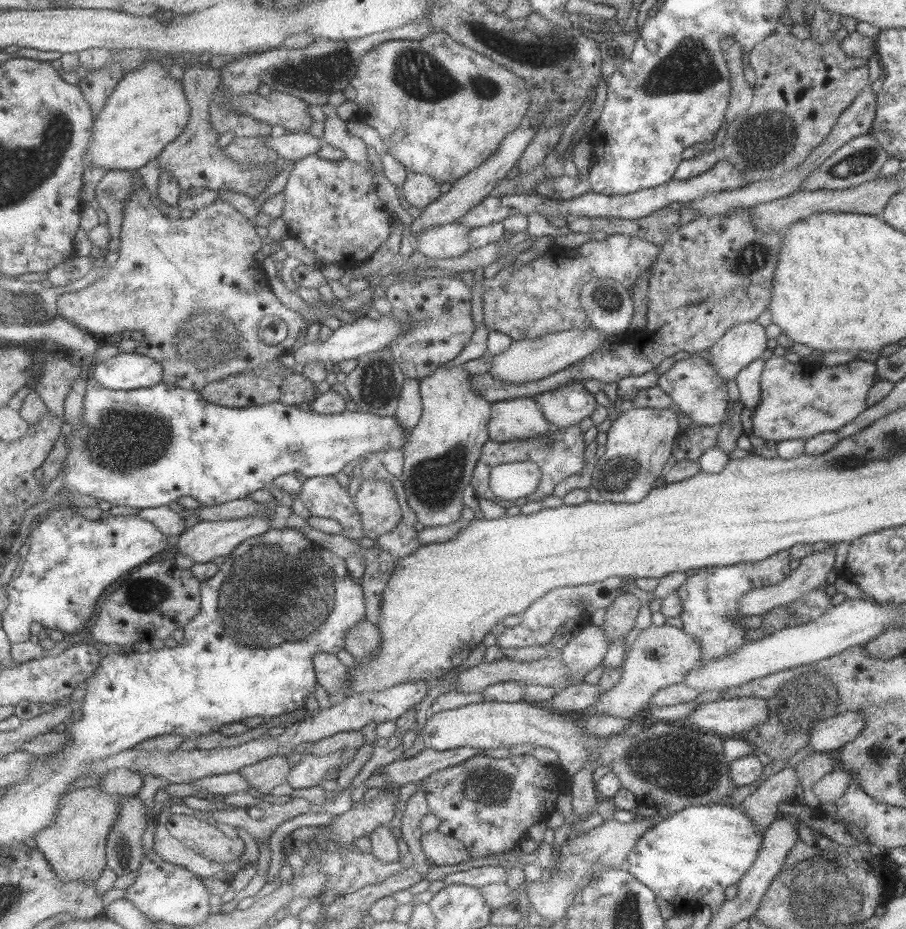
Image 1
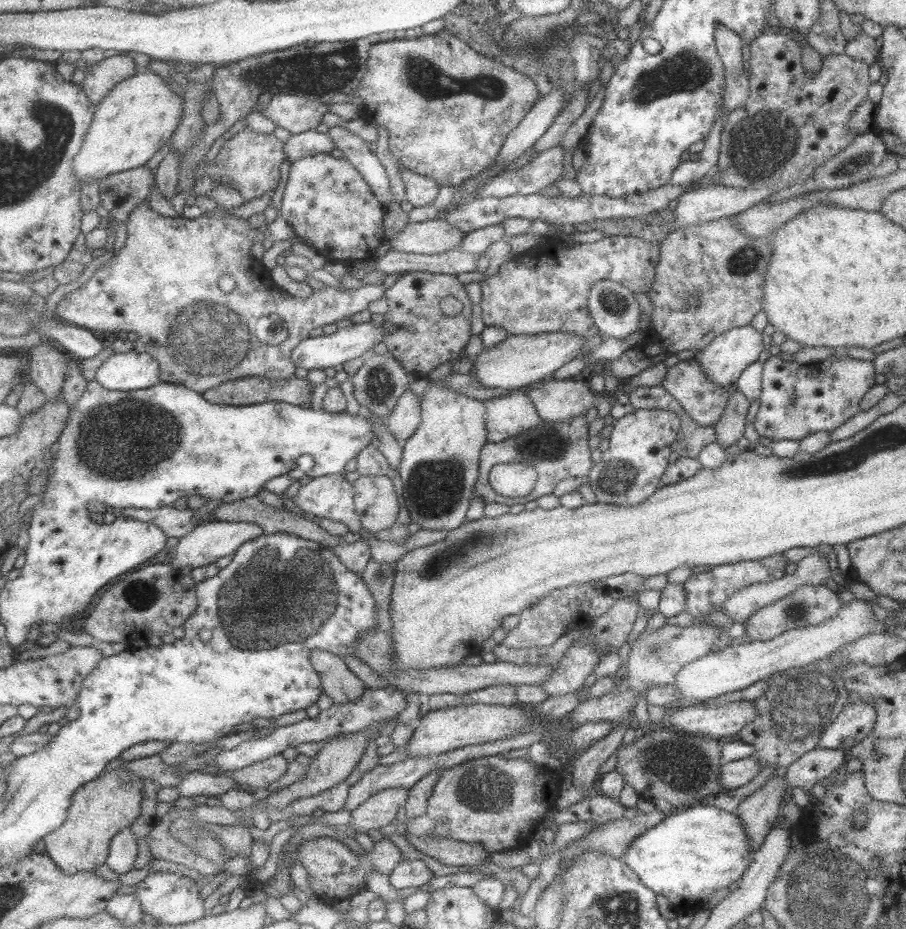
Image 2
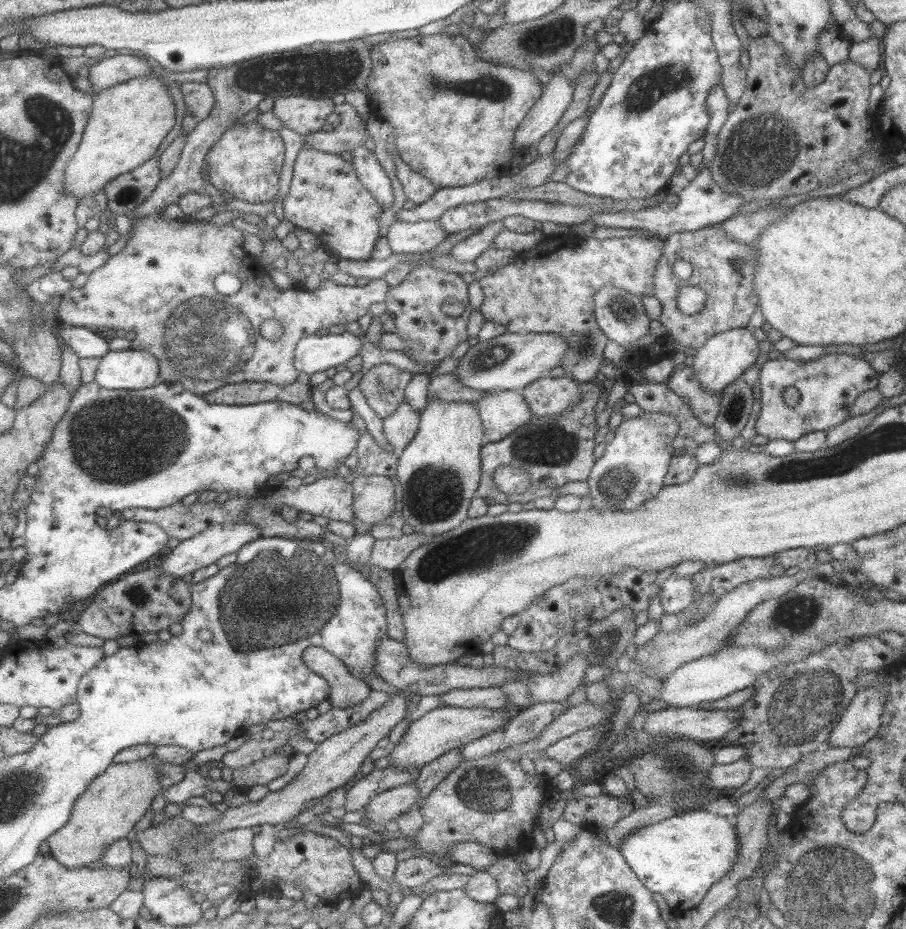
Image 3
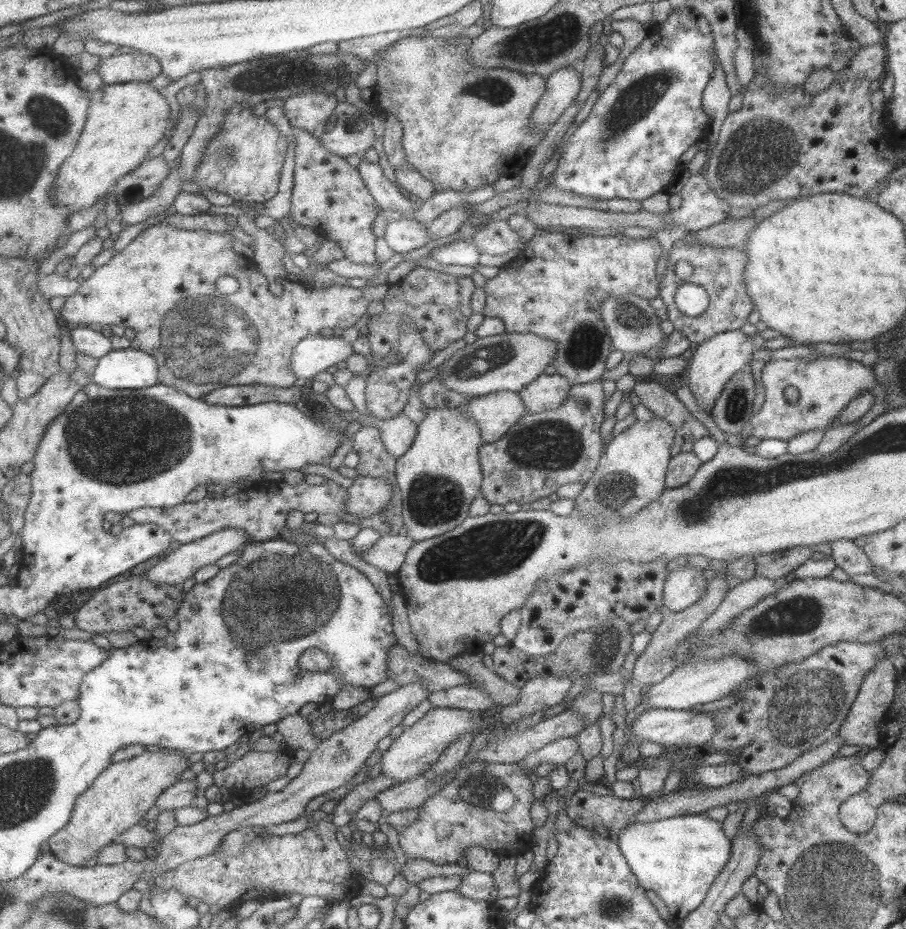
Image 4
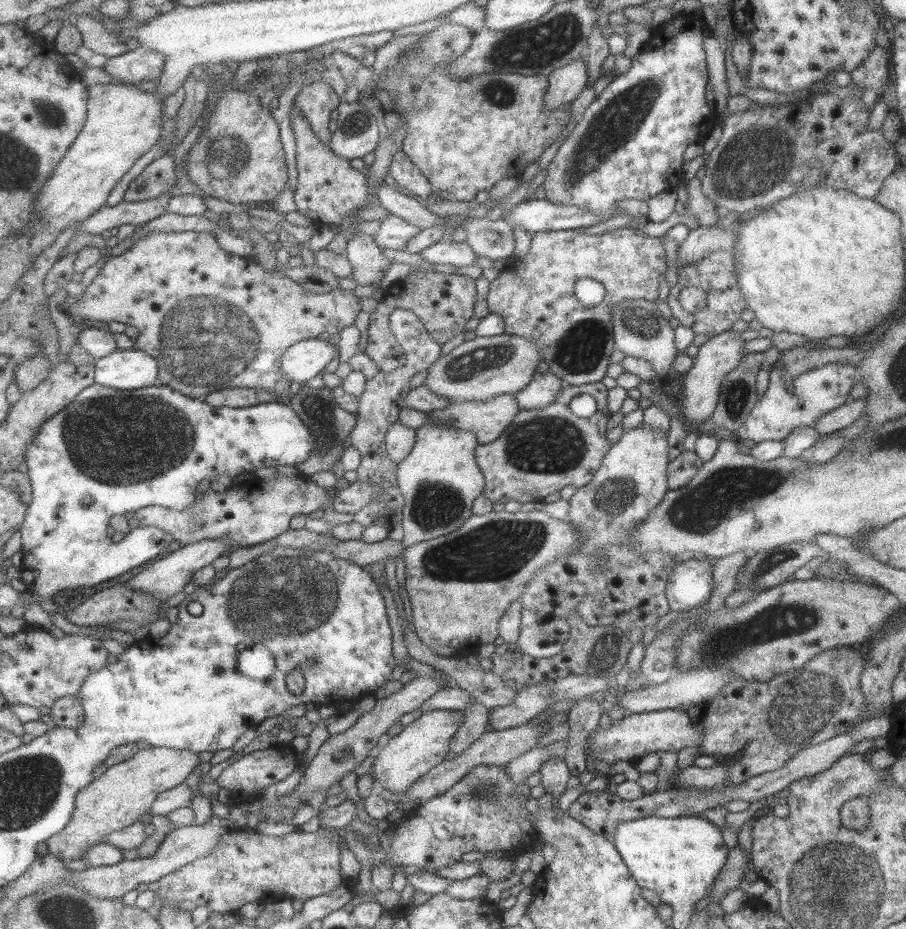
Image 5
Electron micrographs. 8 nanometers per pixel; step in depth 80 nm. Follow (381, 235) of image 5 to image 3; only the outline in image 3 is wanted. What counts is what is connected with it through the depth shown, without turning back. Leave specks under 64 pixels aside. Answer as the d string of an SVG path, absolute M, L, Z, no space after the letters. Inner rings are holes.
M393 221L388 228L386 239L393 253L406 255L429 252L439 246L447 236L449 233L441 230L436 221Z

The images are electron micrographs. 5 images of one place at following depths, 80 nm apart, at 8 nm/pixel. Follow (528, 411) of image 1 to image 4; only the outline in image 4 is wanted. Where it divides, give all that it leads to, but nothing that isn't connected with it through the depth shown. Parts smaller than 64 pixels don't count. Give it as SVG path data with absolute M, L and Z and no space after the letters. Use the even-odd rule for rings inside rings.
M508 390L471 397L463 408L479 428L480 438L484 443L499 440L526 413L518 392Z

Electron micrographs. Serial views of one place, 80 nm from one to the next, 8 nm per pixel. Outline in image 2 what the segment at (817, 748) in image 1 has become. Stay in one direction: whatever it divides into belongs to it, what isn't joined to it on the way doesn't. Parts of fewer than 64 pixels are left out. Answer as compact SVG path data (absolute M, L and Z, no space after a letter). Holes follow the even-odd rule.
M871 700L849 703L837 717L824 726L816 746L848 750L870 732L874 722L875 709Z

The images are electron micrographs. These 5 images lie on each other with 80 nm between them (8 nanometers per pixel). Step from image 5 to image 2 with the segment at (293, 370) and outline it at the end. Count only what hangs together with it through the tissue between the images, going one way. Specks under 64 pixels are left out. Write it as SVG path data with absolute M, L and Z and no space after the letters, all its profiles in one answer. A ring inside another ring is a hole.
M368 321L361 322L360 324L353 323L352 326L337 329L333 334L327 336L323 336L322 334L315 338L308 336L305 340L295 345L290 354L290 361L295 367L300 366L305 370L318 368L331 372L334 369L338 369L341 364L348 360L362 357L364 353L371 352L373 344L382 342L385 333L386 330L383 325L376 326L371 321Z

